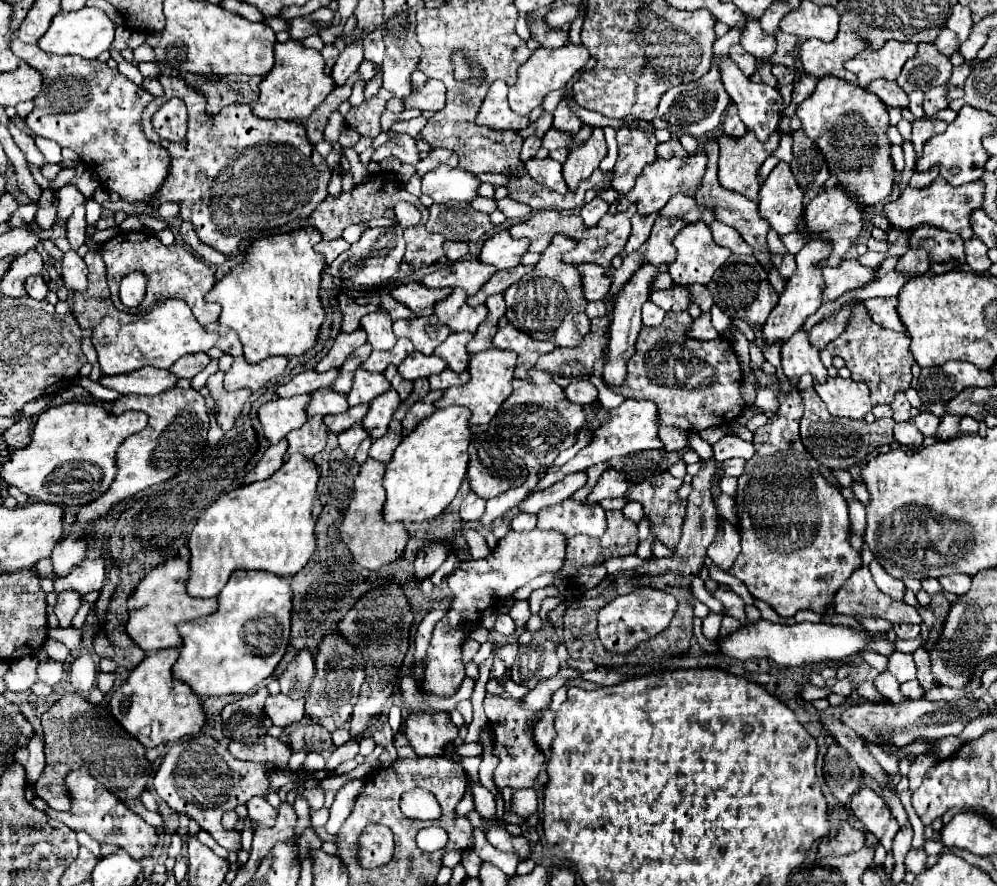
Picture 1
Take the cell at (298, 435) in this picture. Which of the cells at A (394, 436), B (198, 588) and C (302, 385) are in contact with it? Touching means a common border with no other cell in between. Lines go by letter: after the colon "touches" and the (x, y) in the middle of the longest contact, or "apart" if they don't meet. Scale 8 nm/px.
A: apart
B: touches (297, 453)
C: apart

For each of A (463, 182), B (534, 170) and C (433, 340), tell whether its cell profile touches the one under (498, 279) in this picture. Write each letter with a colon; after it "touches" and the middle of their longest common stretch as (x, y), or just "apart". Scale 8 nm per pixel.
A: apart
B: apart
C: apart

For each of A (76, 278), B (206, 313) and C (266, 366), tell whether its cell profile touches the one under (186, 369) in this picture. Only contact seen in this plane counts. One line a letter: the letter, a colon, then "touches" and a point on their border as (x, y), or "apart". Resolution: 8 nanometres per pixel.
A: apart
B: apart
C: apart

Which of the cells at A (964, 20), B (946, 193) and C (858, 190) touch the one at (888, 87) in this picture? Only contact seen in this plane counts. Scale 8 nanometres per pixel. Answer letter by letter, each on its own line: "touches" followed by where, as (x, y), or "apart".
A: apart
B: apart
C: touches (877, 96)

